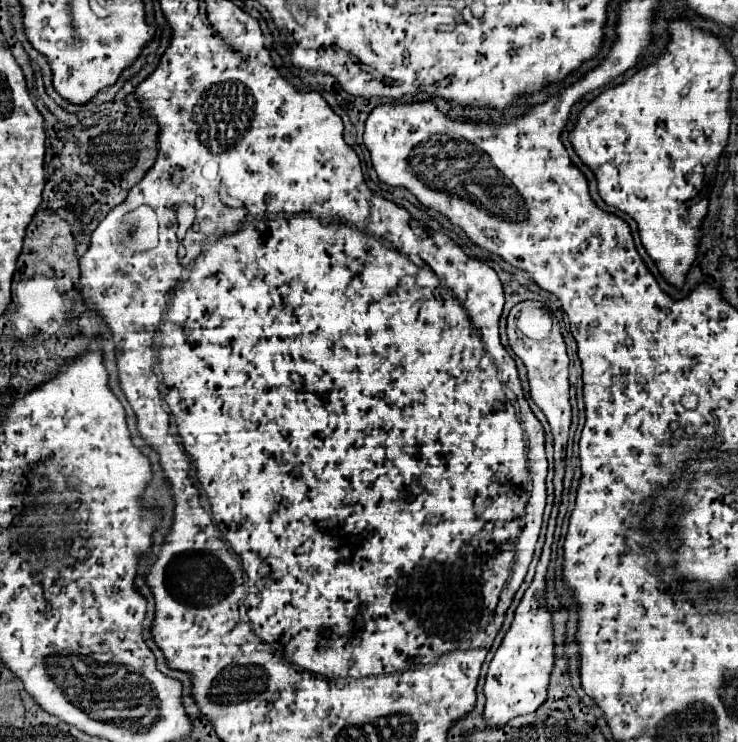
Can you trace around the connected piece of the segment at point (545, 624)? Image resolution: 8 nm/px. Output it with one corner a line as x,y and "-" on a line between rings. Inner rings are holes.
551,528
547,532
547,542
541,554
541,564
537,564
537,574
533,580
533,590
527,590
519,608
515,610
515,620
507,630
499,650
495,652
489,674
485,680
485,720
491,724
505,724
515,716
533,714
547,700
547,686
555,662
555,642
553,642
553,618
547,612
545,602
545,570
551,558

